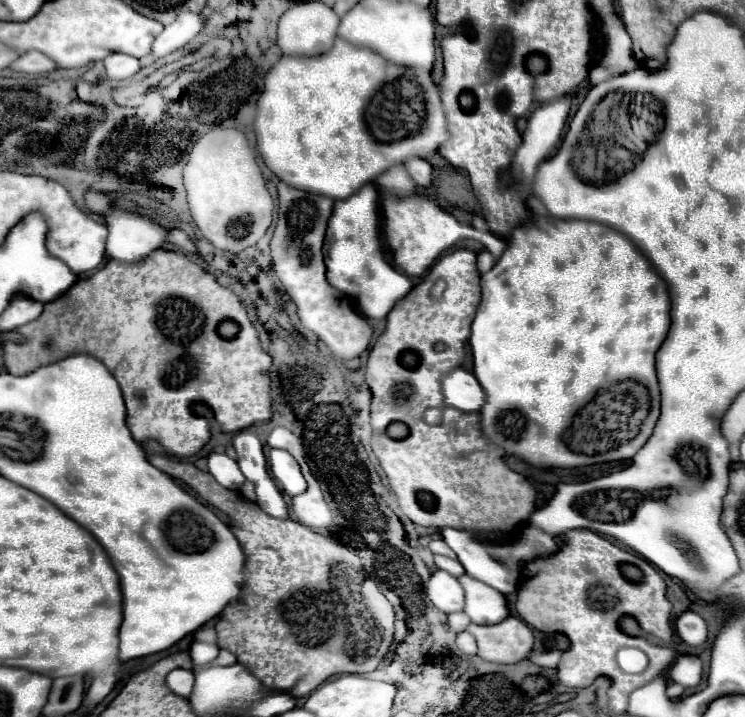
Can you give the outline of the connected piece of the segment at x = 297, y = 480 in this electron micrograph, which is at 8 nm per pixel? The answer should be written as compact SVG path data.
M271 450L269 452L269 468L271 468L273 478L279 482L281 490L287 492L289 496L301 494L307 488L305 478L301 476L299 464L295 462L295 458L289 452Z

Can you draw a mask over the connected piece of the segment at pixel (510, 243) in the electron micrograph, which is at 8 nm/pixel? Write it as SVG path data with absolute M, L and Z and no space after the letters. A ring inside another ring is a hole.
M559 218L545 220L545 226L547 228L539 228L531 222L517 226L507 238L503 256L481 276L483 300L471 326L469 344L473 352L473 374L485 390L485 404L479 412L483 434L509 456L517 456L541 470L631 460L647 442L659 418L655 352L665 340L671 322L667 284L657 276L635 244L609 226ZM621 380L635 380L649 390L651 408L639 434L627 444L603 454L587 456L573 452L563 440L563 434L577 410L583 408L597 390Z

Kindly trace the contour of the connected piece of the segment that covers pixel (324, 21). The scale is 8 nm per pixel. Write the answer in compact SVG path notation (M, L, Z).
M305 2L289 8L277 26L277 46L285 56L319 56L327 52L335 40L339 16L323 2Z

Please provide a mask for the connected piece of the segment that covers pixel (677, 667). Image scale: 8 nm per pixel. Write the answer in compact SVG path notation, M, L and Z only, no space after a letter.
M679 656L673 668L669 670L669 678L685 688L697 686L701 682L701 660L697 656Z

